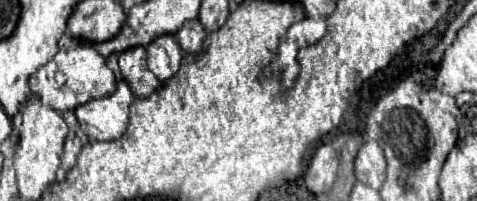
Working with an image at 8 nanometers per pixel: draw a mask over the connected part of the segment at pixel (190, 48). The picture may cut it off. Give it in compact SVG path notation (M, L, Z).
M189 20L175 36L177 36L177 42L185 54L199 54L207 34L199 20Z

